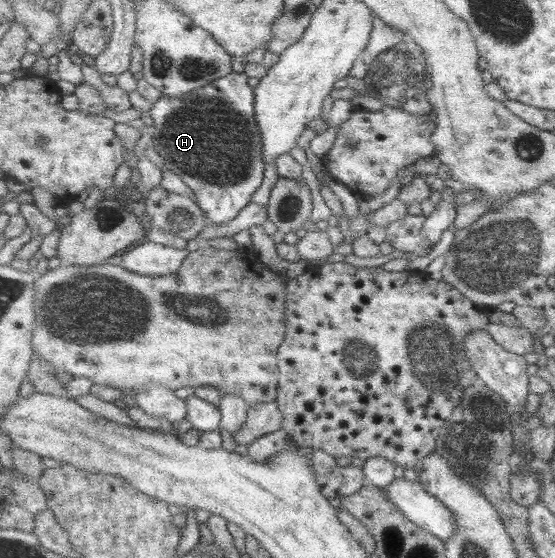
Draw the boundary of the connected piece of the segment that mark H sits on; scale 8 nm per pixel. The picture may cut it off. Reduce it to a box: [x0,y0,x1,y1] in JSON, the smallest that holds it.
[149,71,265,225]

